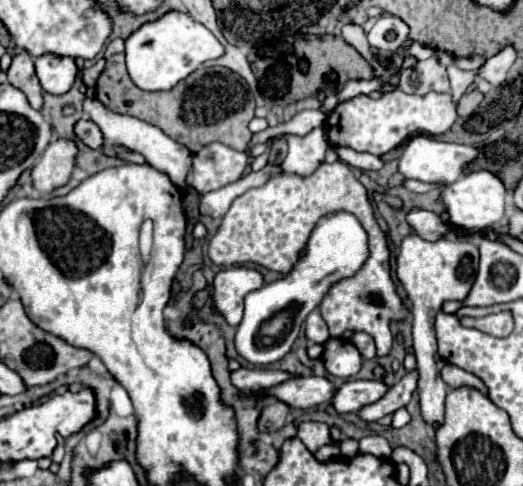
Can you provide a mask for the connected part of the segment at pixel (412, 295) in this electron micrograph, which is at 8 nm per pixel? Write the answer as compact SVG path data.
M409 234L403 238L399 254L397 254L397 276L403 284L407 298L411 302L413 314L413 352L417 356L417 374L419 374L419 390L421 390L421 410L427 424L443 422L443 404L447 396L447 384L441 380L441 368L445 360L437 354L435 342L435 314L449 300L465 300L477 274L479 250L471 240L457 240L449 236L441 236L435 242L423 240L417 234Z

